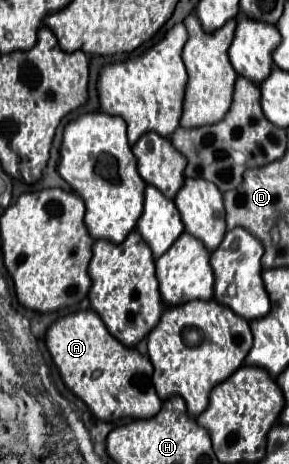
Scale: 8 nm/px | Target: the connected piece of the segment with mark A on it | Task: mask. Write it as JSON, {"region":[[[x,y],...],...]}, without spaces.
{"region":[[[75,312],[57,320],[47,332],[47,348],[57,364],[63,382],[91,408],[99,420],[119,418],[151,418],[161,410],[161,398],[153,388],[153,364],[133,348],[117,342],[91,312]]]}

